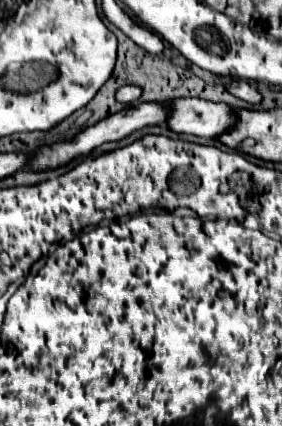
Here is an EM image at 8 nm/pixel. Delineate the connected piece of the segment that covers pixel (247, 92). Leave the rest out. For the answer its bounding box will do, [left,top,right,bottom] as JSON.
[228,80,262,104]

